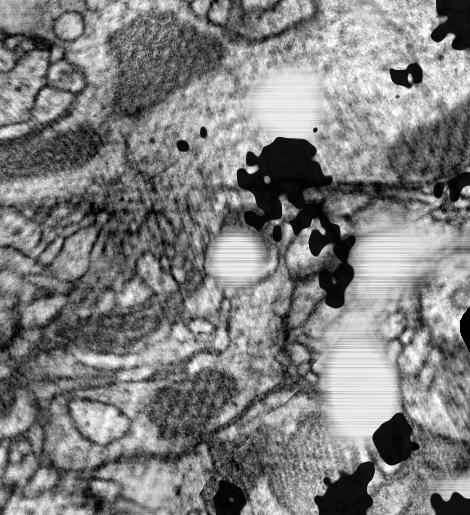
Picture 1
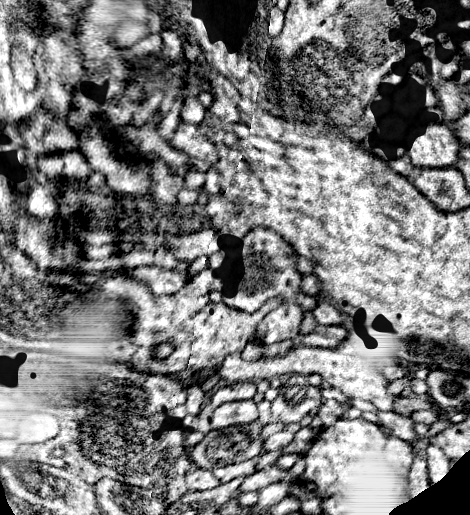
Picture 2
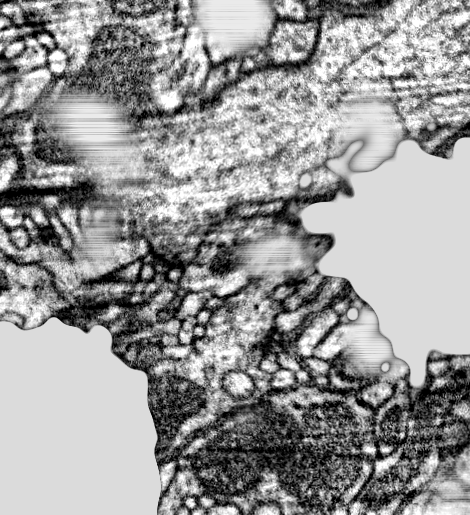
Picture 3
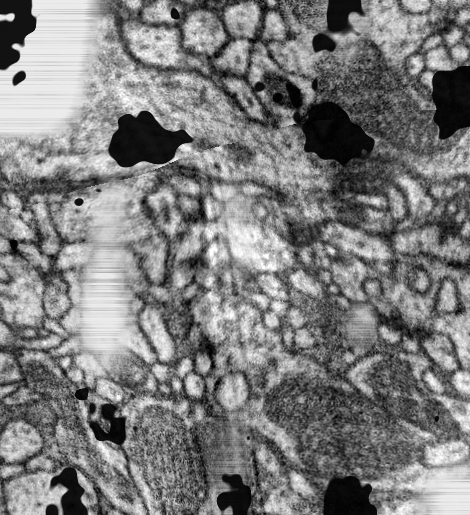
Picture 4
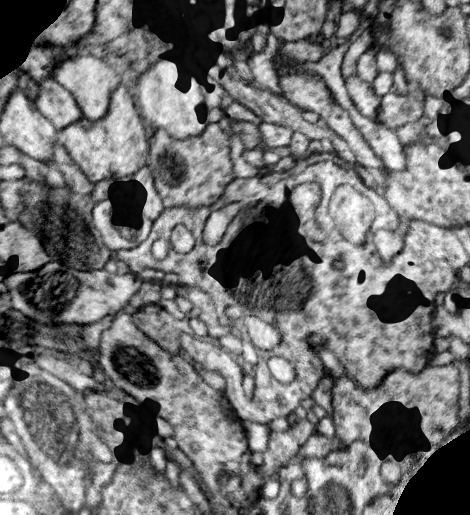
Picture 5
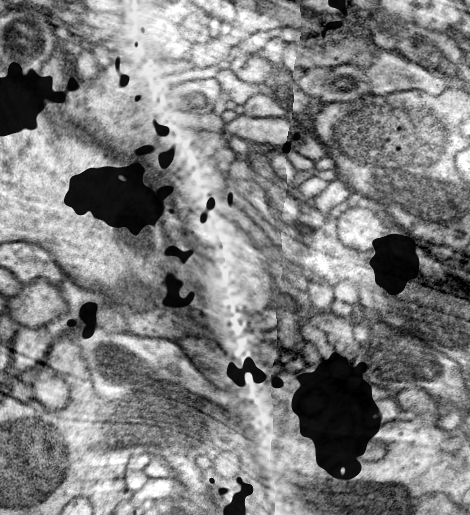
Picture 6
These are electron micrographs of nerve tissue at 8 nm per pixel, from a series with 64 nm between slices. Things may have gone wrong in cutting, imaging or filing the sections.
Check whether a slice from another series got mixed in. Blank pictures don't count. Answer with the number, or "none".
5

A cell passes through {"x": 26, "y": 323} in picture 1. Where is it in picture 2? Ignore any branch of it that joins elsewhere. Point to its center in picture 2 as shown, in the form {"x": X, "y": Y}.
{"x": 43, "y": 133}

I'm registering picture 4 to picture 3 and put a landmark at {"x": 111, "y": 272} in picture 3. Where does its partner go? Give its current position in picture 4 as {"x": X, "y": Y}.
{"x": 367, "y": 269}

